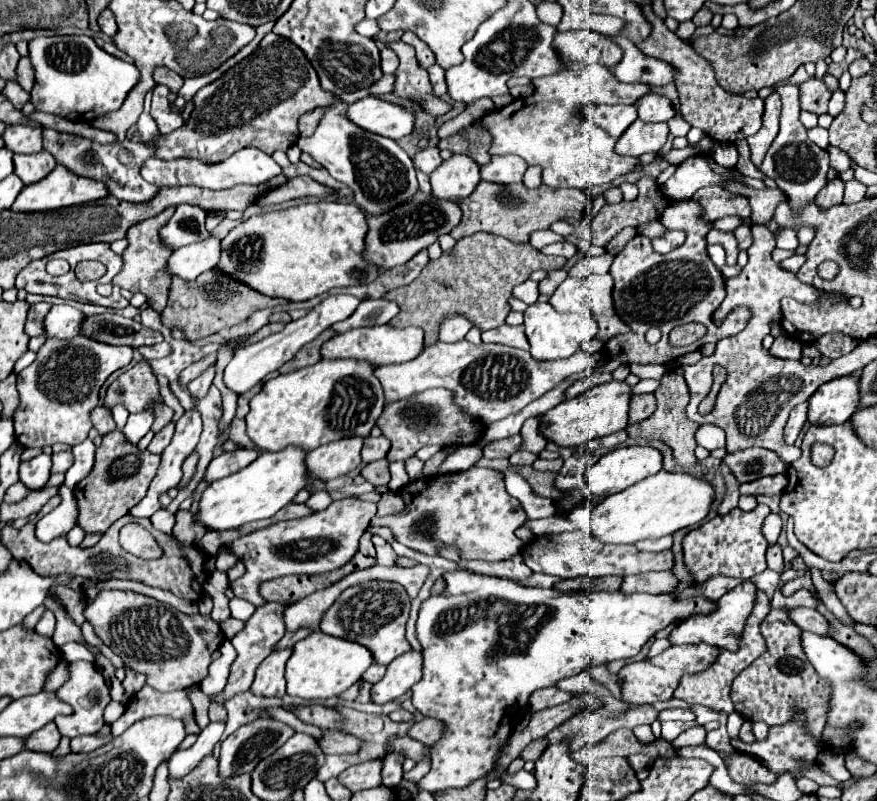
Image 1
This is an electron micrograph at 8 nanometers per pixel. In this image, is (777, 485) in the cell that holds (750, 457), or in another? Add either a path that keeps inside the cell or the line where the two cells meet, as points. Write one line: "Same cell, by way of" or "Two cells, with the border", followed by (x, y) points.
Two cells, with the border (742, 483), (753, 482), (765, 476), (786, 474)

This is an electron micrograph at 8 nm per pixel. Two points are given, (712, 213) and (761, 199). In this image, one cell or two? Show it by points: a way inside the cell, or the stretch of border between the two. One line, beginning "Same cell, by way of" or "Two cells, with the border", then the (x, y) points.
Two cells, with the border (723, 188), (733, 194), (740, 194), (749, 200), (752, 208), (752, 216), (750, 218)

